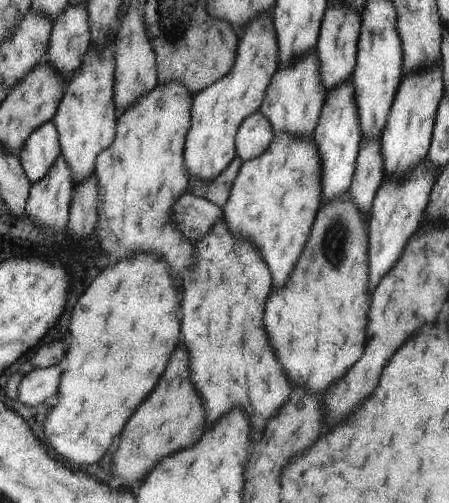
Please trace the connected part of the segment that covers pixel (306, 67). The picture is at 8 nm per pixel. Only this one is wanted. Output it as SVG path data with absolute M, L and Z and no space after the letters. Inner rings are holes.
M314 48L296 57L293 63L279 67L266 89L266 98L259 111L267 116L275 134L288 133L310 137L318 126L327 91L321 79L321 62Z

